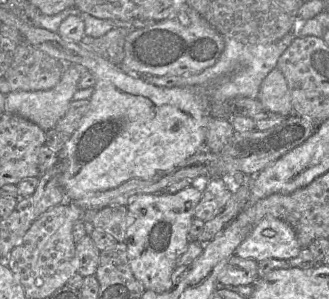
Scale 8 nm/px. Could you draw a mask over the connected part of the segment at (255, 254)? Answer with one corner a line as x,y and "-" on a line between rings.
267,216
253,226
236,248
235,255
257,262
270,258
289,260
297,257
301,248
294,229
288,223

